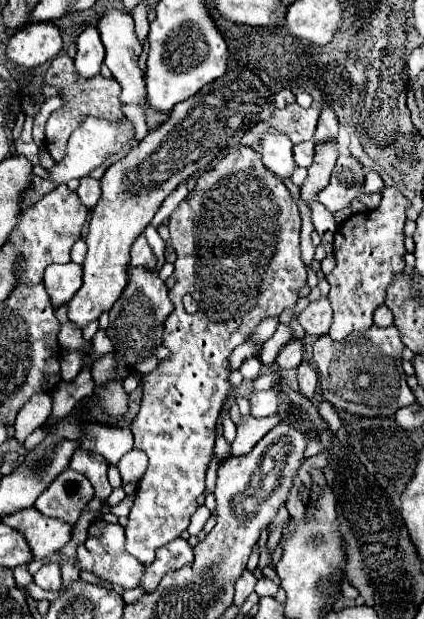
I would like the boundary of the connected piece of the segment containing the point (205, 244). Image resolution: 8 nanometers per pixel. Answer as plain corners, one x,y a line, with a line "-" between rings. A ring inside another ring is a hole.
240,147
240,149
232,151
232,153
228,153
216,167
204,171
198,177
198,183
196,183
194,191
188,193
188,197
170,215
170,225
168,225
168,229
170,229
170,243
172,243
172,247
174,247
174,251
178,255
178,259
174,263
174,267
176,267
174,275
176,275
178,281
170,289
170,301
174,303
174,311
166,317
166,321
164,321
164,335
162,335
164,347
170,349
170,357
164,359
164,361
160,361
160,365
152,373
144,375
144,379
142,379
142,391
144,391
144,395
142,395
142,403
140,403
140,411
134,417
132,425
130,425
130,431
134,435
134,447
142,449
148,455
148,459
150,459
150,465
148,465
144,477
138,481
138,495
136,495
134,507
132,507
130,515
128,515
128,525
124,527
124,531
126,531
126,551
130,555
134,555
144,565
150,565
154,561
154,551
158,547
162,547
168,541
180,537
180,533
188,527
190,517
192,517
192,513
198,507
198,503
196,503
198,495
204,493
204,475
206,475
206,469
208,469
208,465
212,461
212,449
214,449
214,439
216,439
216,421
218,421
218,415
220,415
220,409
222,409
226,397
234,389
230,385
230,381
228,381
230,371
232,371
230,363
228,363
230,353
234,351
234,347
238,347
240,343
244,343
248,339
248,335
260,325
262,319
266,319
266,317
280,317
284,309
292,309
296,305
296,301
298,301
298,291
306,285
308,269
306,269
306,263
300,257
300,223
302,221
300,221
298,205
292,201
290,191
286,189
286,185
282,183
282,179
278,179
272,171
268,171
264,167
258,151
252,149
252,147
-
186,293
190,293
194,297
194,301
198,303
198,311
194,315
188,315
184,311
184,307
182,307
182,297

